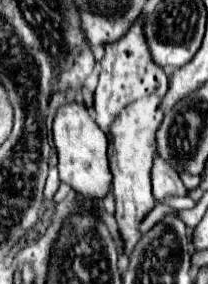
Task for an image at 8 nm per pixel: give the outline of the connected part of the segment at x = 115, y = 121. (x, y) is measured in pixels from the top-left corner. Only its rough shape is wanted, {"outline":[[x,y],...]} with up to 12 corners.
{"outline":[[141,18],[105,46],[95,90],[125,252],[155,206],[167,74]]}

